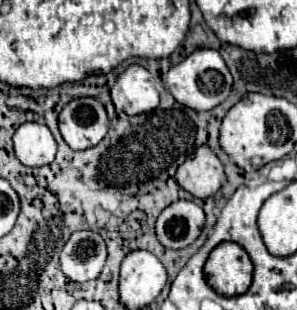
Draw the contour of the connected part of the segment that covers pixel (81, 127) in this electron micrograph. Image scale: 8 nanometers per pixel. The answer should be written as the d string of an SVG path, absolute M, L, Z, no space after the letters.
M76 98L60 112L60 134L72 150L96 146L108 132L106 108L94 98Z

